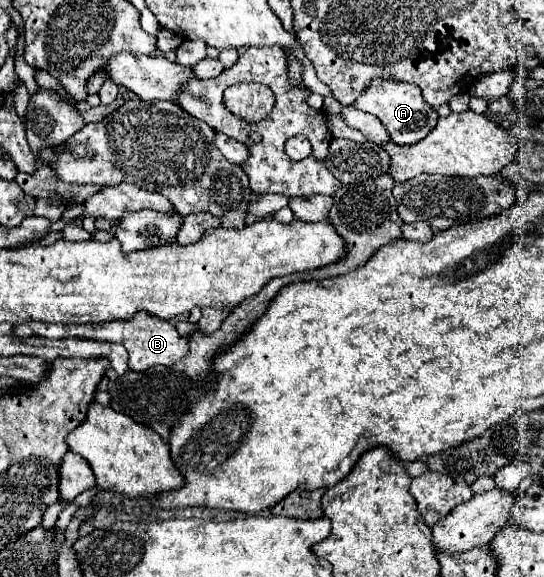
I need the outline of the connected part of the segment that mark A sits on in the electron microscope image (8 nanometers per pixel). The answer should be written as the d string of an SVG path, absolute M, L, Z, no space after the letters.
M374 81L372 87L354 103L356 109L372 113L386 127L390 141L396 145L414 145L422 141L438 121L438 113L422 99L420 87L398 81Z

